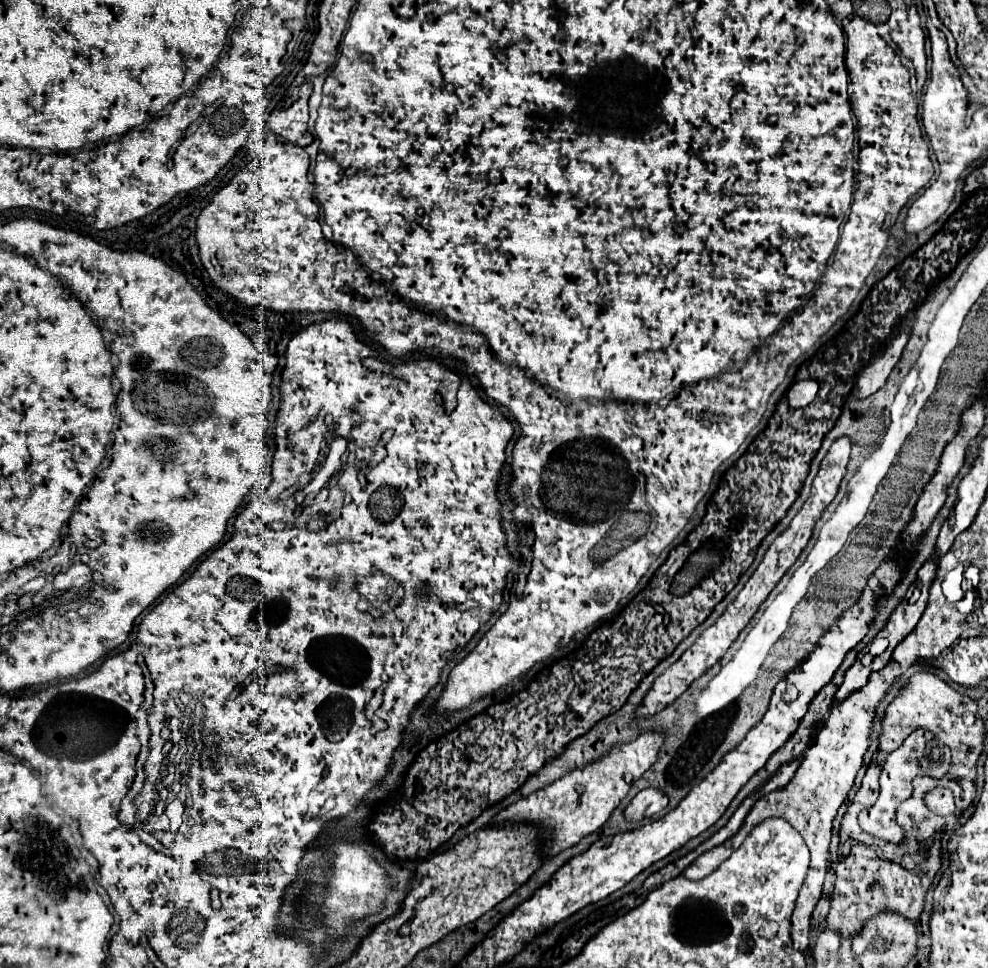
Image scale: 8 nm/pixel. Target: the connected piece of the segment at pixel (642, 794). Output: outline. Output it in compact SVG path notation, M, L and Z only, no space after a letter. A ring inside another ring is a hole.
M643 789L639 791L633 801L629 803L629 807L625 809L625 817L629 821L643 821L649 815L659 813L661 809L667 807L667 797L665 793L661 793L661 789Z

